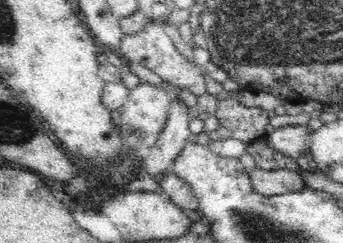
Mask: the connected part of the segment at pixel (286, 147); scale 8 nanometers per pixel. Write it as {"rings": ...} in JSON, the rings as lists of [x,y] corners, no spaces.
{"rings":[[[293,124],[275,129],[273,133],[266,135],[265,139],[274,151],[298,158],[307,152],[310,137],[306,126]]]}

